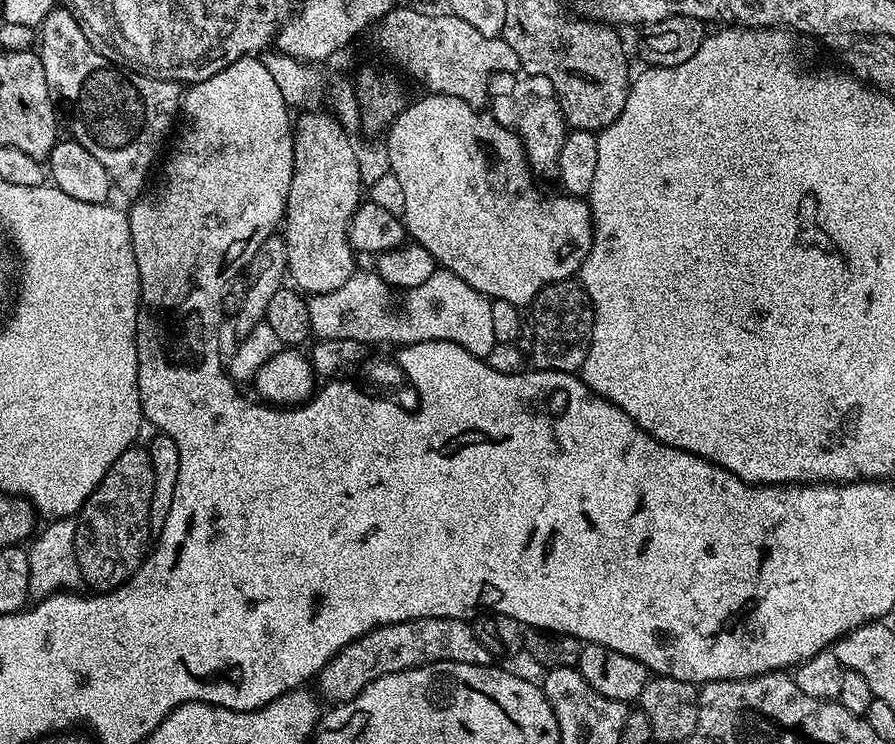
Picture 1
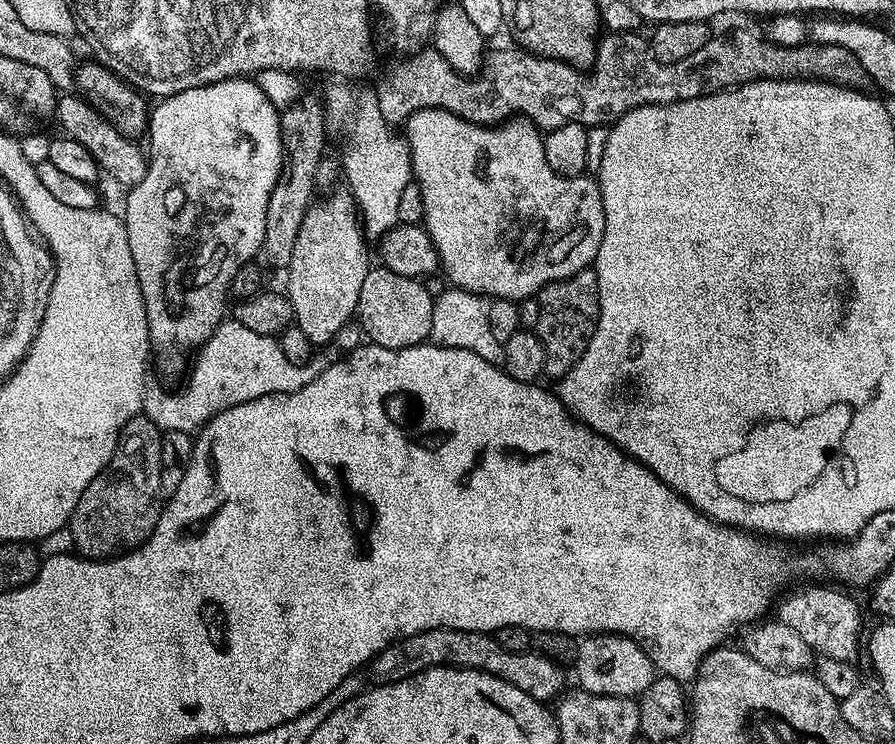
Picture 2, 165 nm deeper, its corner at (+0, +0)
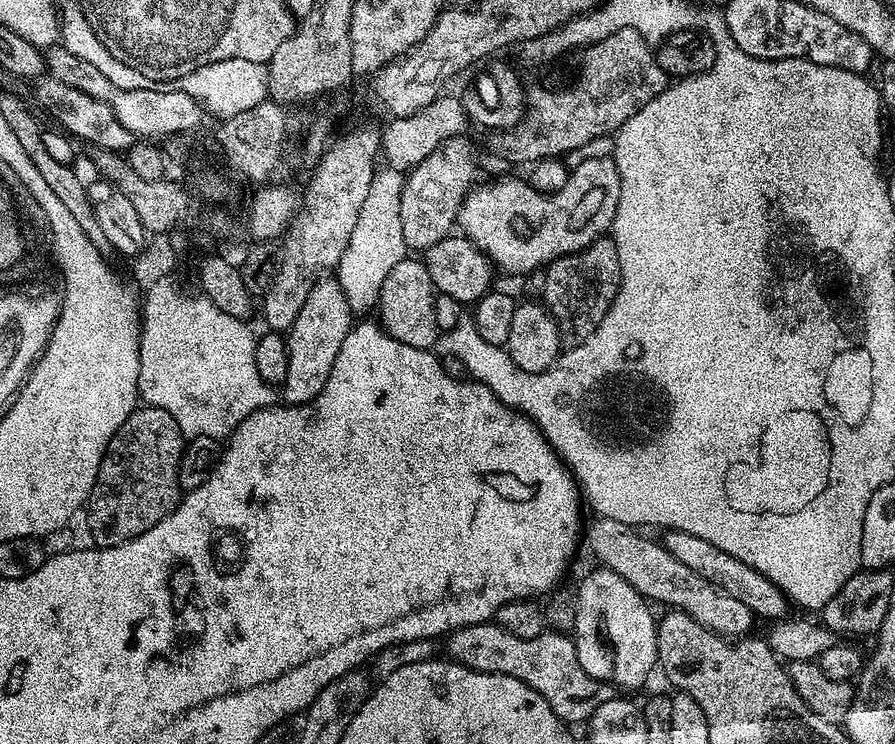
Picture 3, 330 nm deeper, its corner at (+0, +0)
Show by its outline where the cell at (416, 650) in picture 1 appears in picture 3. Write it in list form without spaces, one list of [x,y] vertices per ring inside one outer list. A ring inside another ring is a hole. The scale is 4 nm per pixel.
[[[471,624],[465,628],[456,628],[447,633],[442,648],[447,659],[454,664],[461,664],[475,672],[486,674],[502,674],[510,678],[518,678],[518,682],[526,682],[554,710],[559,720],[565,725],[583,725],[602,706],[602,702],[617,699],[618,692],[605,680],[590,678],[586,670],[582,670],[582,662],[578,662],[576,642],[571,635],[545,630],[538,638],[514,638],[514,634],[506,634],[495,624]]]

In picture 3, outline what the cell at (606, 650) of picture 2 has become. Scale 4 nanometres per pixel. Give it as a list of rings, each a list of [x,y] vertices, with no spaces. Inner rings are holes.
[[[603,566],[595,569],[576,590],[574,639],[578,662],[590,678],[605,680],[617,689],[640,688],[657,667],[657,617],[652,617],[649,601],[630,586],[630,582]]]

